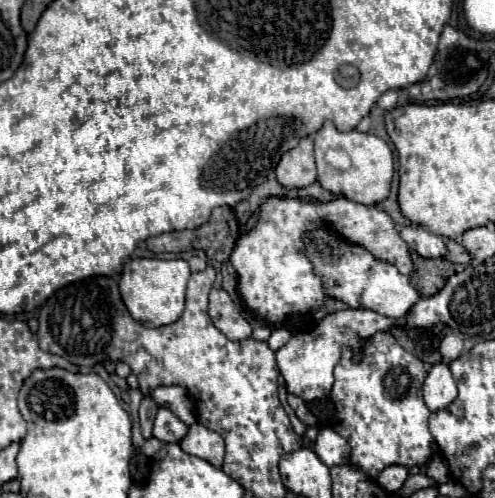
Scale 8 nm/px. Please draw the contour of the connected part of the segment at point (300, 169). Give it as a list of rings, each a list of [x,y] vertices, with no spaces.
[[[302,139],[292,151],[282,155],[276,167],[276,179],[286,189],[302,189],[316,181],[314,145],[310,139]]]

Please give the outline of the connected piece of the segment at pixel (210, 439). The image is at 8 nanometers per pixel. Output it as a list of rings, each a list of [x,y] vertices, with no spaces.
[[[200,423],[190,427],[190,433],[186,435],[186,441],[180,441],[180,447],[190,455],[210,461],[214,467],[222,467],[224,439]]]

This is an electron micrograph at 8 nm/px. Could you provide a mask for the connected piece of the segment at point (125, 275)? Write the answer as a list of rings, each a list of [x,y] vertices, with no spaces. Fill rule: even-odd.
[[[132,259],[120,277],[120,295],[130,315],[146,327],[162,327],[180,319],[186,303],[190,267],[184,259]]]

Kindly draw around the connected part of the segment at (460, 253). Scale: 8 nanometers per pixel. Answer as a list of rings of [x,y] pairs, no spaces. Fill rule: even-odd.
[[[446,239],[446,249],[448,249],[446,257],[448,257],[452,263],[462,263],[462,265],[468,265],[468,263],[472,261],[472,259],[470,259],[470,255],[466,253],[466,249],[464,249],[460,243],[452,241],[452,239]]]

